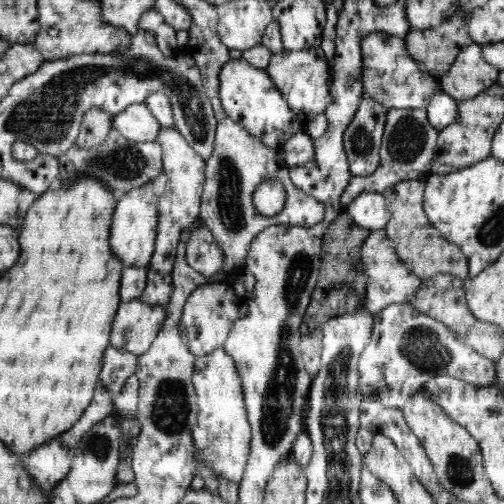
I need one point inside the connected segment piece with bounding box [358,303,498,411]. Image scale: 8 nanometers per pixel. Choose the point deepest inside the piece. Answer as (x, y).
(408, 348)

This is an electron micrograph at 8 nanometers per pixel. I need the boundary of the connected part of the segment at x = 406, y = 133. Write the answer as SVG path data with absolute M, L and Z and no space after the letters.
M392 109L387 111L380 148L380 164L370 176L354 176L340 197L345 209L362 192L383 192L406 180L424 180L431 174L432 159L437 147L439 130L428 122L426 109Z

